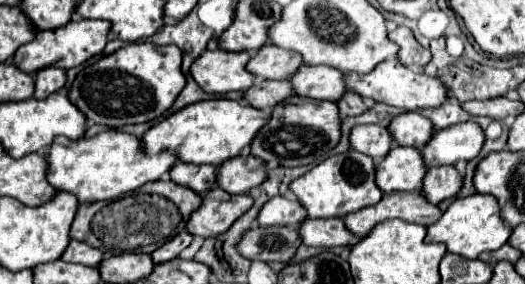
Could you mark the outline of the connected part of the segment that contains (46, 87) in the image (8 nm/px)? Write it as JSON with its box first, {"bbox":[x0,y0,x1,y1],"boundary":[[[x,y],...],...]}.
{"bbox":[34,67,66,99],"boundary":[[[46,67],[34,75],[34,99],[46,99],[66,83],[66,71],[58,67]]]}

